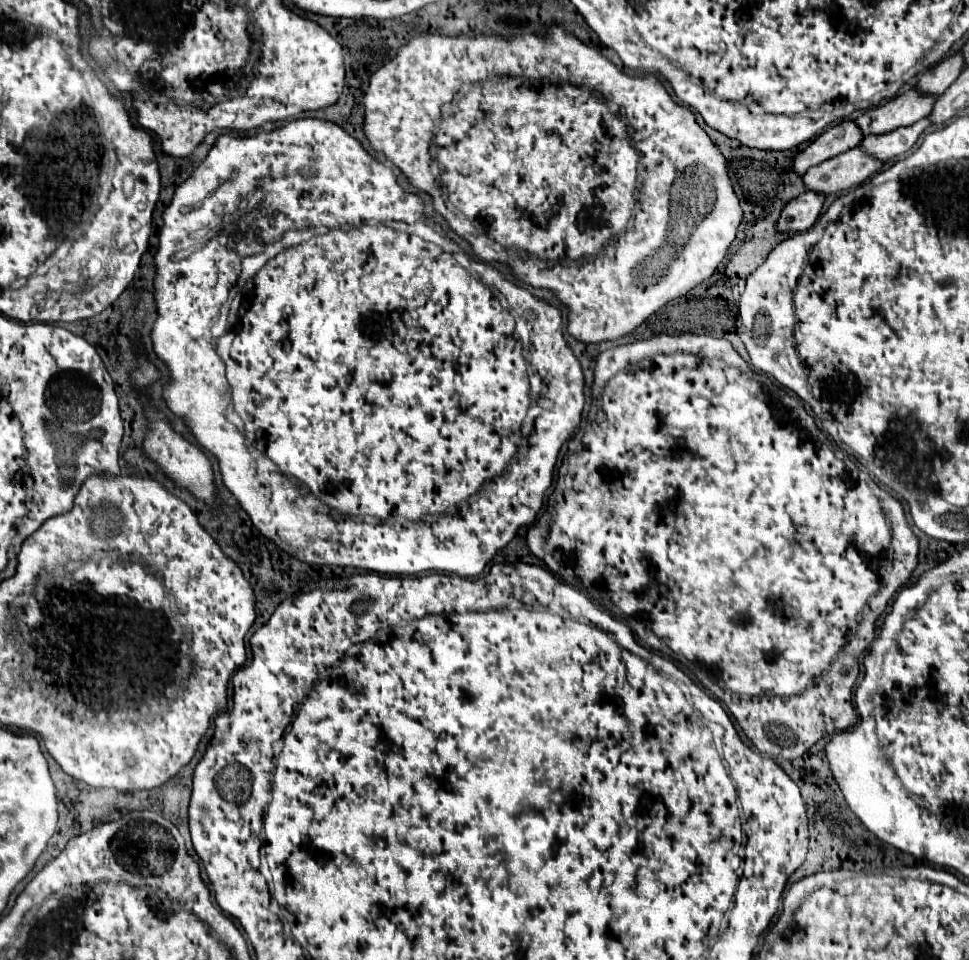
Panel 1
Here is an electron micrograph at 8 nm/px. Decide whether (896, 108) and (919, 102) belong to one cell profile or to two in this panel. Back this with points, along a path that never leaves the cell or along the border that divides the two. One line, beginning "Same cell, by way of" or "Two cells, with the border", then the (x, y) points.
Same cell, by way of (906, 100)

